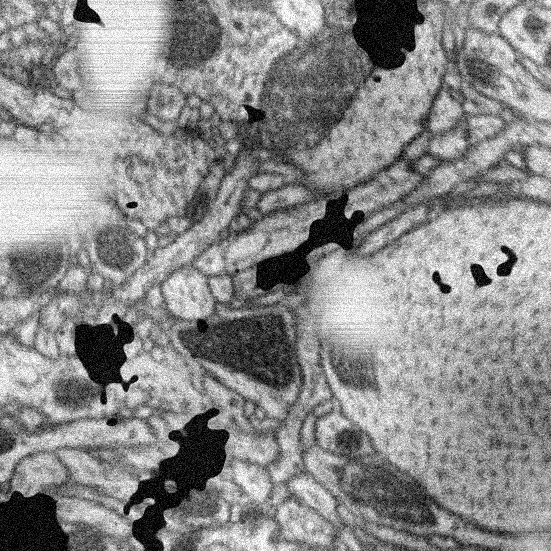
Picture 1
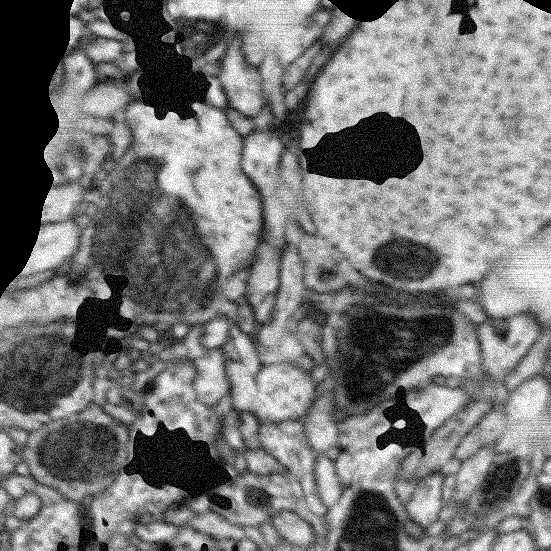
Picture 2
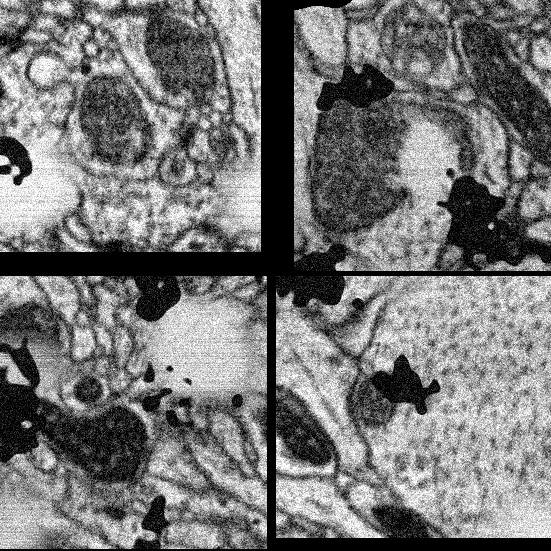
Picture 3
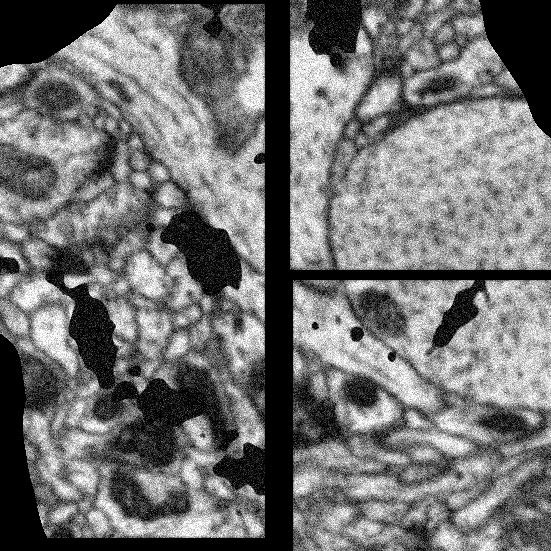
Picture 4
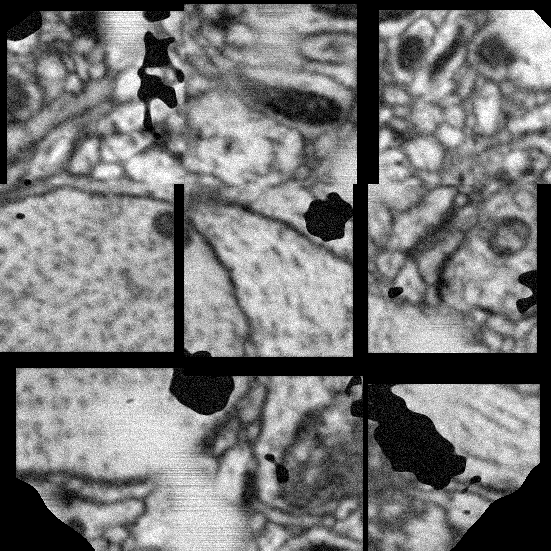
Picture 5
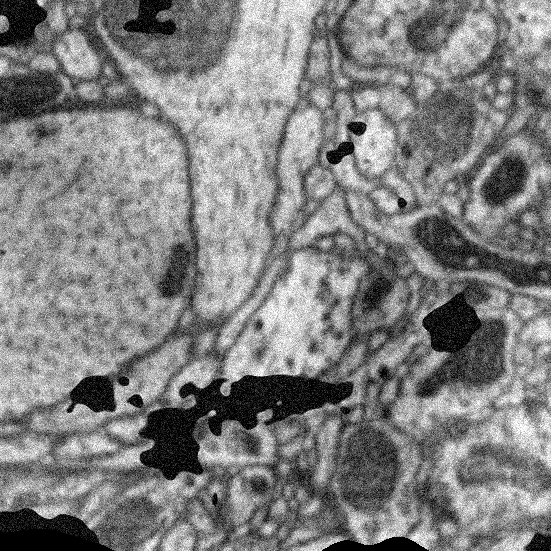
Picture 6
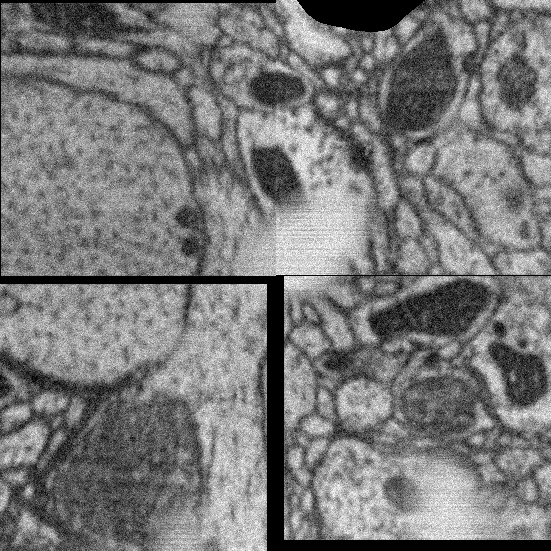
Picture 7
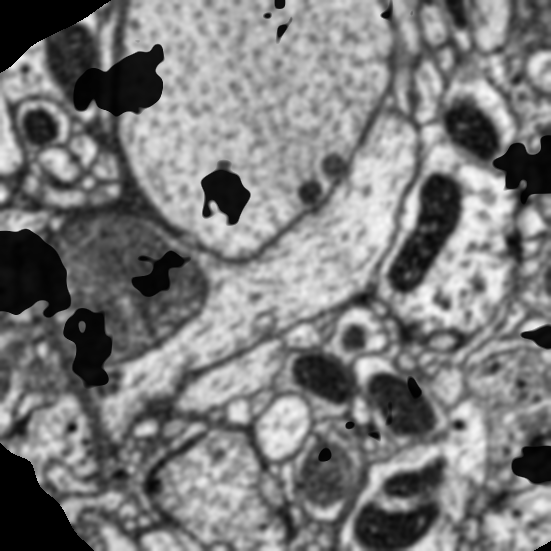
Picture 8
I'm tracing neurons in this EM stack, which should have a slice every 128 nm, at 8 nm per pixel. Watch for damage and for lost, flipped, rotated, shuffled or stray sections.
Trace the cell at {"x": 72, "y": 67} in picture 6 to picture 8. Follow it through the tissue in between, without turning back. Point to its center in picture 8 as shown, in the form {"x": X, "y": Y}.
{"x": 62, "y": 165}

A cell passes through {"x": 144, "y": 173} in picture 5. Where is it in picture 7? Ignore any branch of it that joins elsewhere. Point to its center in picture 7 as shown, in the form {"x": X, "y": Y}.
{"x": 206, "y": 114}

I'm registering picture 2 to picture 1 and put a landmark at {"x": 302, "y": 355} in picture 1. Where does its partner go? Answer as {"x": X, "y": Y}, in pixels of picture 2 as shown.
{"x": 400, "y": 302}

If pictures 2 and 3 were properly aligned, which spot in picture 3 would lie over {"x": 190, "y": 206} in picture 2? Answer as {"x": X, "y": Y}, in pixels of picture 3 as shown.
{"x": 422, "y": 177}

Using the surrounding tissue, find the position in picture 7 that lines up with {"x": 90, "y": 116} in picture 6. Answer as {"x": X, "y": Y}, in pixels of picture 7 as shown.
{"x": 71, "y": 362}

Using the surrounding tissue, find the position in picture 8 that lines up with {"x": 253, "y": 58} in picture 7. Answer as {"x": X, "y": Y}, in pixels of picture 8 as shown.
{"x": 505, "y": 117}

